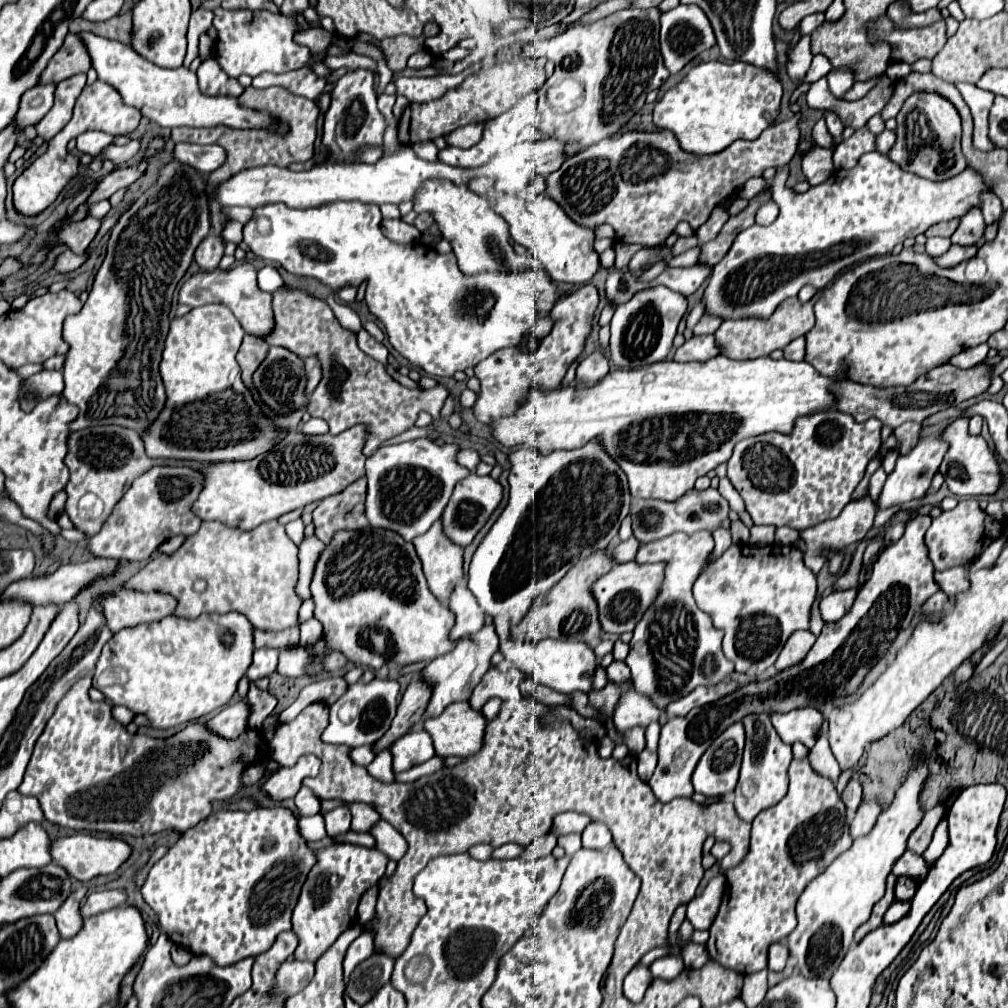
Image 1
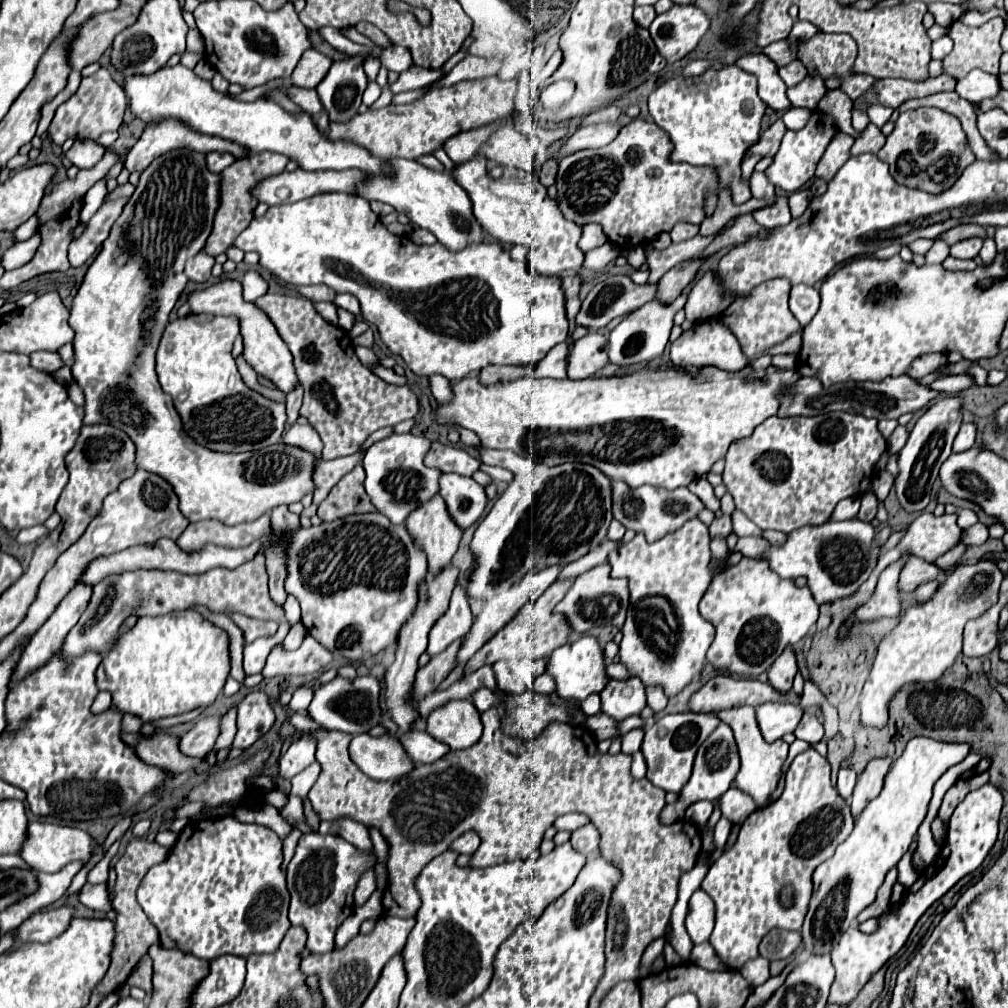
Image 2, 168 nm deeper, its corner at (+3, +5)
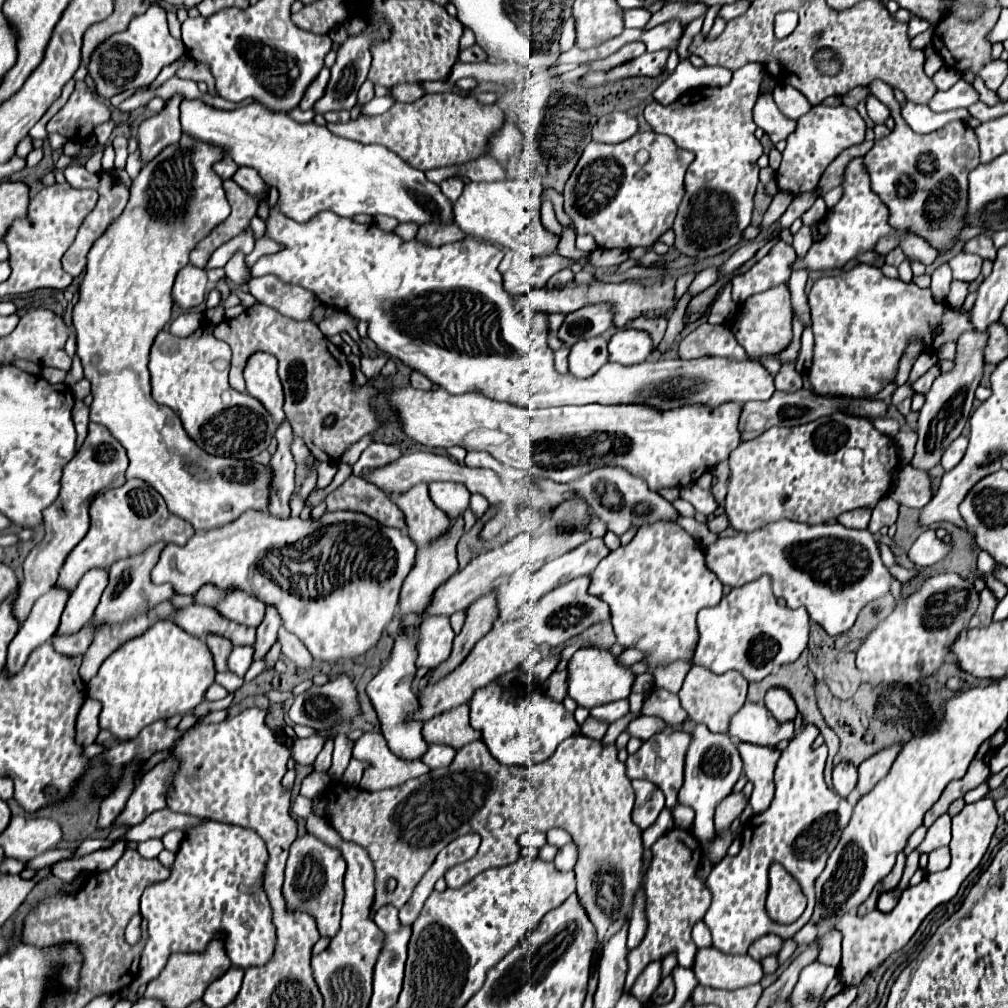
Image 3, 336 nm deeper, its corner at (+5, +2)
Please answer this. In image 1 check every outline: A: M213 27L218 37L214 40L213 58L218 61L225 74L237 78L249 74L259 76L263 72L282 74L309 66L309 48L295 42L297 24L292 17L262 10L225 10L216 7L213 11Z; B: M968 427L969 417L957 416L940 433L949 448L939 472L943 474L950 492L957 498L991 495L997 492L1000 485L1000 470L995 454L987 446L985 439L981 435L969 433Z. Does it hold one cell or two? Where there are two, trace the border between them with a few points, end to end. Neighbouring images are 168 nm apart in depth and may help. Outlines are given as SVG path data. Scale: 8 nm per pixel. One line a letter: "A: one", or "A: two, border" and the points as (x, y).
A: one
B: one

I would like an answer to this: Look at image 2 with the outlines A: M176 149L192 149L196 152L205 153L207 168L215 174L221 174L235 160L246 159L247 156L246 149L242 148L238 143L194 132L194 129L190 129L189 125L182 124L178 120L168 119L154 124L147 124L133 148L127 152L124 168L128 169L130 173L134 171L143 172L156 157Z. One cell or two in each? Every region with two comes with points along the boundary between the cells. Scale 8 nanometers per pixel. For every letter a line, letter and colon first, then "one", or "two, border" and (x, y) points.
A: two, border (206, 154), (212, 150), (227, 151), (236, 159)

